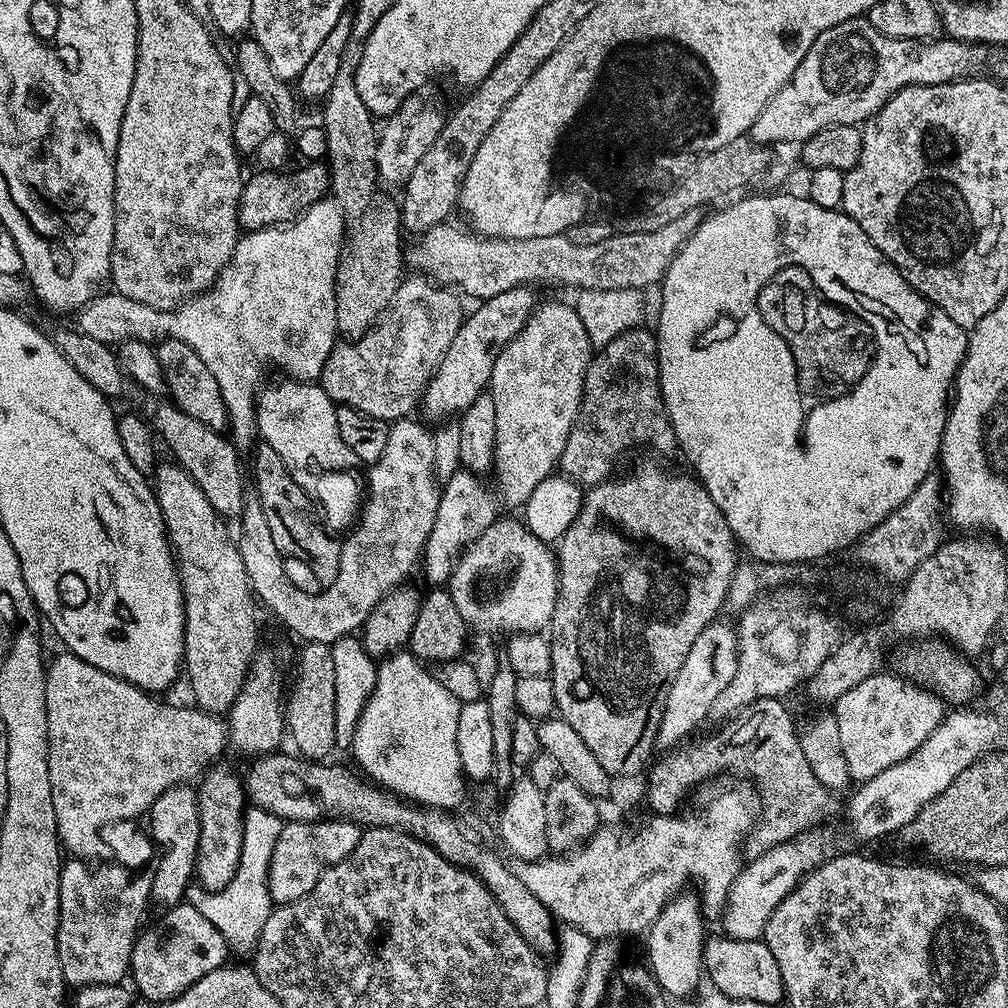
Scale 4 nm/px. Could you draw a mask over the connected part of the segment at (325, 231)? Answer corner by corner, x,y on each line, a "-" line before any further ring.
325,198
317,202
314,206
307,208
304,212
301,212
291,224
263,228
257,232
245,231
240,239
236,241
234,254
230,258
230,262
220,271
218,278
212,283
212,287
200,293
200,295
192,297
191,300
185,300
177,308
162,309
155,308
154,306
146,306
142,302
134,302
134,298
126,298
118,291
108,290
108,293
105,291
103,294
97,294
89,304
79,309
78,315
75,317
77,320
74,324
82,334
90,335
91,338
96,338
100,342
111,346
119,346
123,340
159,342
169,339
186,342
186,346
190,346
190,350
194,350
198,354
198,358
202,358
202,362
206,362
206,367
210,369
210,374
214,374
214,379
218,382
218,390
222,390
222,398
228,407
231,439
235,443
237,452
248,454
253,451
254,445
258,440
256,400
258,389
262,384
260,379
263,378
268,364
273,364
274,367
281,368
285,372
283,373
285,377
299,381
316,382
319,381
320,375
322,374
322,366
326,362
326,358
332,353
333,348
338,342
338,333
336,330
336,274
342,263
342,253
345,247
346,229
340,214
340,209
336,207
335,200

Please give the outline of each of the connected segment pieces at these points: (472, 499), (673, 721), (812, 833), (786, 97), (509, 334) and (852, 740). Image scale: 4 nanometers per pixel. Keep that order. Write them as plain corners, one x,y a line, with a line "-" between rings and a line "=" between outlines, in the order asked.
461,470
455,472
449,480
443,481
438,510
434,514
434,526
430,526
430,534
422,553
422,568
424,564
424,576
429,580
429,585
447,585
461,552
498,518
496,500
491,490
480,480
483,479
477,473
=
715,620
708,624
686,654
682,667
678,670
677,677
671,683
667,694
666,706
663,707
662,722
656,731
656,748
672,750
681,743
683,736
691,734
692,730
705,718
709,717
714,704
714,699
726,688
727,683
734,678
737,670
737,636
736,628
=
820,826
810,828
807,832
795,836
793,840
766,850
758,858
748,860
741,867
724,903
723,935
732,940
759,940
763,937
764,927
770,914
778,910
778,902
782,902
786,894
795,890
808,873
823,864
825,860
837,855
838,848
835,842
823,832
824,830
=
853,18
846,22
838,22
838,26
830,26
830,30
822,30
818,38
806,50
806,58
798,62
798,70
768,99
768,105
752,124
751,139
765,146
772,144
795,144
800,146
804,141
818,134
823,128
835,124
863,125
869,120
898,90
909,88
915,84
934,86
955,80
967,80
975,77
980,68
980,59
985,49
978,44
967,44
964,40
936,38
931,42
900,40
896,36
884,36
867,18
=
528,286
506,290
494,298
479,301
476,309
465,315
458,334
454,334
454,340
450,342
442,362
424,388
422,412
424,408
430,419
444,422
455,417
491,385
498,354
519,334
538,303
538,297
532,292
535,291
=
899,674
884,675
865,675
862,682
834,700
842,750
851,779
856,782
874,778
874,774
882,774
882,770
905,760
934,734
946,713
944,701
931,690

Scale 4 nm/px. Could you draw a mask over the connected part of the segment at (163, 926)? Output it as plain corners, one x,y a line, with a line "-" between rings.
173,904
163,915
153,928
145,927
137,936
130,969
135,991
153,1000
156,1006
190,990
190,986
194,986
198,978
206,978
210,970
225,967
227,960
224,959
230,956
226,938
218,934
217,928
193,904

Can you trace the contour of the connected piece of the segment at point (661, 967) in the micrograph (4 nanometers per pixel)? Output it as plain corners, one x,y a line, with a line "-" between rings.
677,894
665,904
656,921
646,933
648,939
647,967
652,977
660,983
660,988
669,997
688,996
702,984
704,970
704,932
706,917
701,909
700,901
695,895

